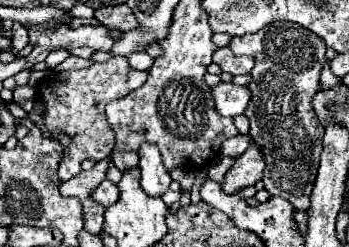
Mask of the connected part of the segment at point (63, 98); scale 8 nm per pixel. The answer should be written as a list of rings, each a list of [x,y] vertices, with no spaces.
[[[113,56],[109,62],[103,64],[95,62],[85,70],[49,70],[45,74],[45,78],[37,84],[37,98],[43,106],[43,124],[53,138],[57,138],[59,132],[71,138],[71,142],[63,148],[61,162],[57,166],[59,182],[67,182],[77,176],[81,172],[83,160],[101,160],[113,152],[115,134],[105,117],[105,106],[111,100],[117,100],[121,96],[127,96],[135,88],[141,88],[145,84],[145,78],[147,72],[133,70],[123,56]]]

